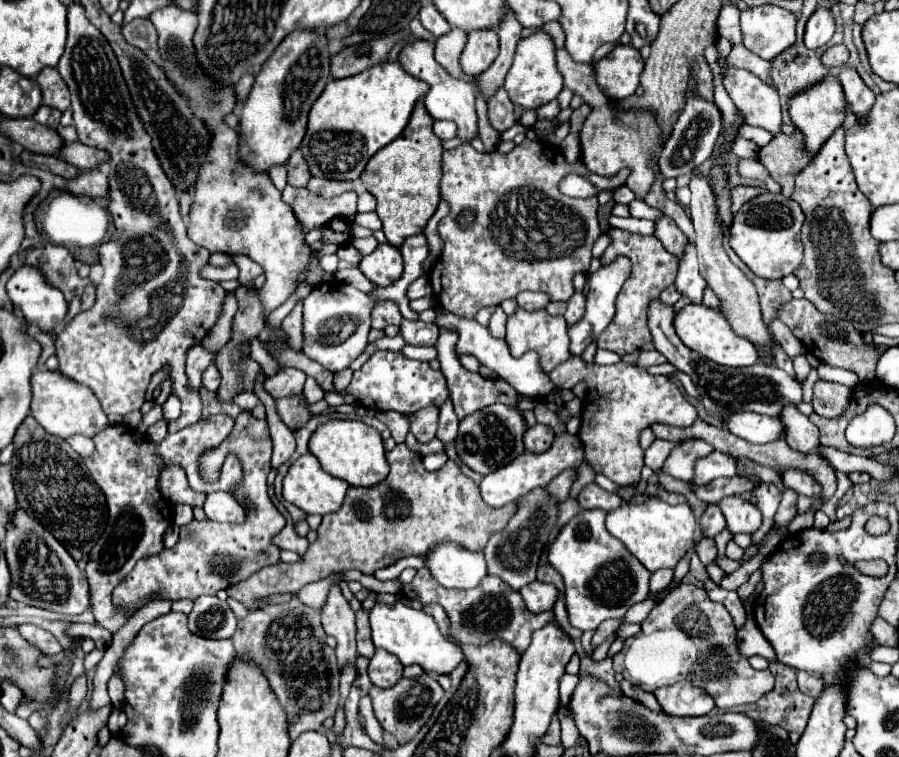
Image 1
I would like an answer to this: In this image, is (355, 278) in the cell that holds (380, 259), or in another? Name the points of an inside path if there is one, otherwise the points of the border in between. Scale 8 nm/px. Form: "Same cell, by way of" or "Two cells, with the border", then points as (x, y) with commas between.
Two cells, with the border (359, 270), (373, 284), (375, 284), (376, 287)

